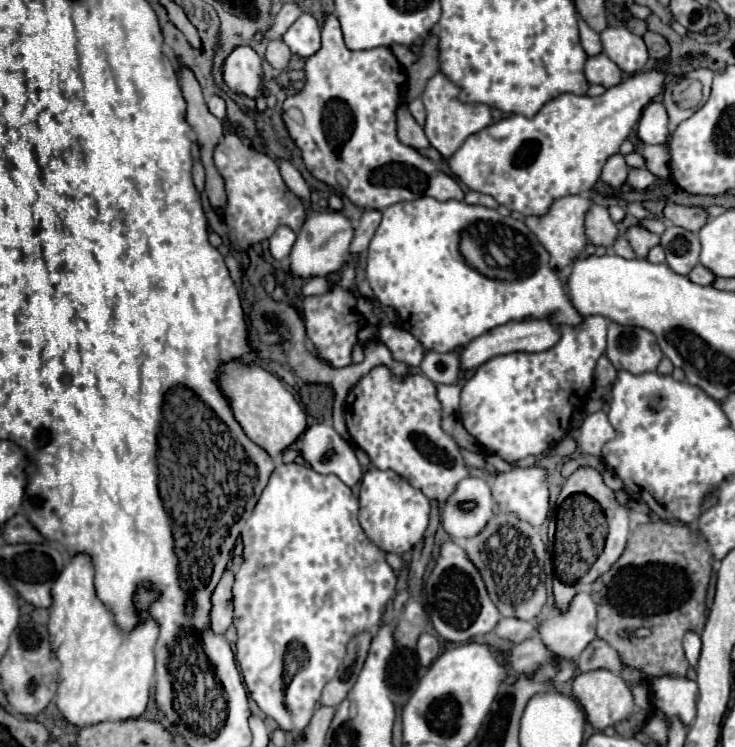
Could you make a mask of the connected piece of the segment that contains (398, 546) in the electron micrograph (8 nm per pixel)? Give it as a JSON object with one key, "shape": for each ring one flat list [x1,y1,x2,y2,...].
{"shape":[[372,468,362,476,360,486,360,510,358,510,358,522,366,536,378,544,384,552,392,554,404,554,414,548,424,536,424,530,428,526,430,516,430,500,408,482,400,480,400,476,392,470,378,470]]}

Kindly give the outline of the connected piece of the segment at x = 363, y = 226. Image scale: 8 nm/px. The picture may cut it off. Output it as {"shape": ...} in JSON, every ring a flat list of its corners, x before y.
{"shape":[[364,210,364,214,362,214,358,226,356,226,354,240,352,240,352,244,350,244,350,252,352,252,356,258,360,258,360,256,366,252,368,242,372,240,372,236,374,236,378,224,380,224,380,218,382,218,382,214,380,214,378,210]]}

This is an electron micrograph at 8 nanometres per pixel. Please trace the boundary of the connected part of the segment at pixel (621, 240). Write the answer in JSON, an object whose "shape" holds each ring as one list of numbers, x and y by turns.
{"shape":[[618,236,618,238,616,238,616,242,612,244,612,250,614,250,618,256,622,256,622,258,636,258,634,252,632,252,632,248,630,248,630,244,628,244,628,240,626,240,624,236]]}

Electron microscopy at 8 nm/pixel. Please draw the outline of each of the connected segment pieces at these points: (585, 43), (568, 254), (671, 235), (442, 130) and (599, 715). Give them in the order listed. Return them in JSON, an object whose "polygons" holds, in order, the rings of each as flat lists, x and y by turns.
{"polygons":[[[582,18,578,20,580,26,580,40,582,40,582,48,588,56,596,56,602,52,602,44,600,44,600,36,598,32,594,32]],[[564,196,554,200,550,210,544,216,526,216,524,224,536,234,540,244,550,254,550,268,562,270,564,266,572,264,572,260,584,250,586,246,586,234,584,234,584,214,590,208,590,200,584,200,582,196]],[[668,226,662,234,660,240,664,252,666,252,666,262,668,266,676,272,686,276,696,264,700,256,700,242,698,234,684,230,680,226]],[[440,72,428,80,428,84,426,84,424,92,422,92,422,102,426,106,424,132,426,132,428,140,430,140,430,144,446,158,452,156,464,144,464,140,470,134,486,128,492,122,492,114,490,114,488,106,460,102,458,100,458,88]],[[594,670,594,672,578,674,572,682,572,694,578,700,578,704,582,706,588,724,596,730,604,730,606,726,614,726,616,722,628,718,628,714,634,708,632,692,624,684,624,680,616,674,612,674,610,670]]]}

